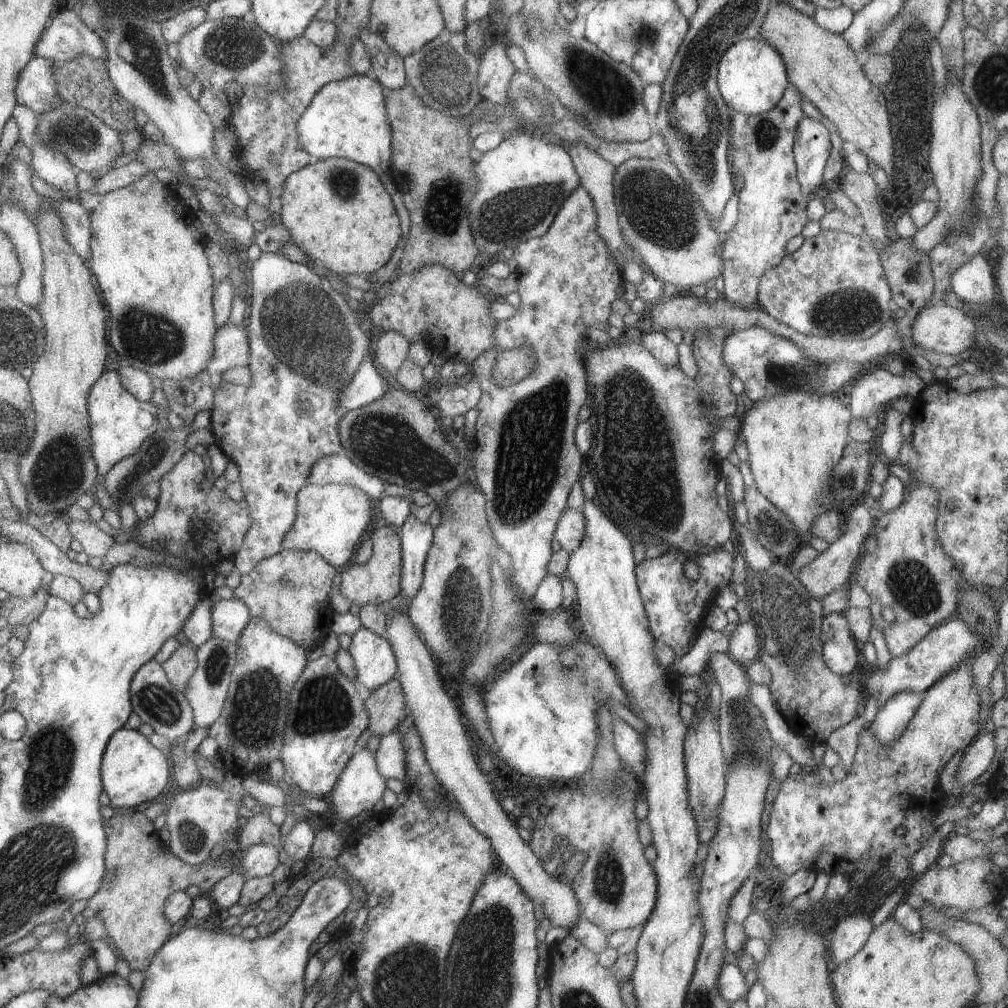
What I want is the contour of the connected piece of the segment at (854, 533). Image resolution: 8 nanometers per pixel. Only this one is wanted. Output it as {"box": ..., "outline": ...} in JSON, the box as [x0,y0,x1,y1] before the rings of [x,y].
{"box":[795,505,874,600],"outline":[[[856,505],[851,510],[851,514],[849,514],[845,531],[837,537],[837,540],[829,543],[828,548],[820,552],[810,564],[805,564],[799,568],[795,576],[814,599],[820,600],[821,597],[837,590],[839,587],[843,587],[849,582],[851,566],[857,560],[857,556],[864,552],[863,541],[866,537],[873,534],[873,518],[874,512],[863,505]]]}

